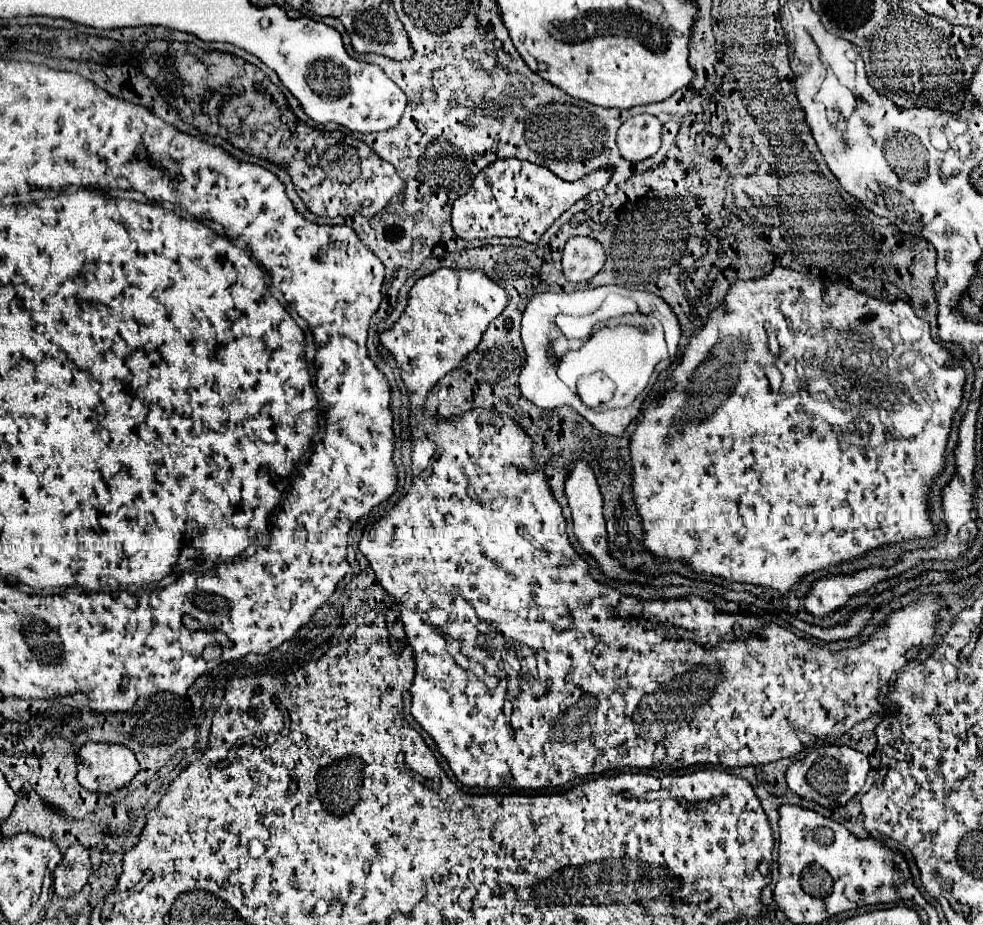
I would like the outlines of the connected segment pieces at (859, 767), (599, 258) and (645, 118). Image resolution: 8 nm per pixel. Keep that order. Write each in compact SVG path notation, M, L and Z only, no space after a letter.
M823 746L813 750L803 760L793 762L787 768L787 786L805 800L813 800L825 808L845 806L865 784L869 772L867 756L849 746Z
M569 238L563 250L563 274L569 282L589 282L599 274L607 256L603 246L593 238Z
M651 114L631 116L617 132L617 146L629 162L651 158L661 146L661 122Z

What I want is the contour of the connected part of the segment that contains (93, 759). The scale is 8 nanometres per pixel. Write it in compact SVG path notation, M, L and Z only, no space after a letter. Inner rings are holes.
M85 742L77 754L79 784L97 794L111 794L131 782L139 772L135 754L123 744Z

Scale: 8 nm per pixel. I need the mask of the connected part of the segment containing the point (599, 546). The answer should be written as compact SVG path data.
M579 458L577 464L573 464L571 472L567 474L567 482L565 482L565 496L573 514L573 532L577 534L581 546L585 552L589 552L599 568L603 570L603 574L607 578L615 578L615 580L629 580L629 576L633 576L635 572L623 568L623 564L619 564L619 560L613 560L613 556L609 554L609 540L607 540L607 528L605 528L605 518L603 518L603 496L595 478L593 468L589 466L587 460Z

